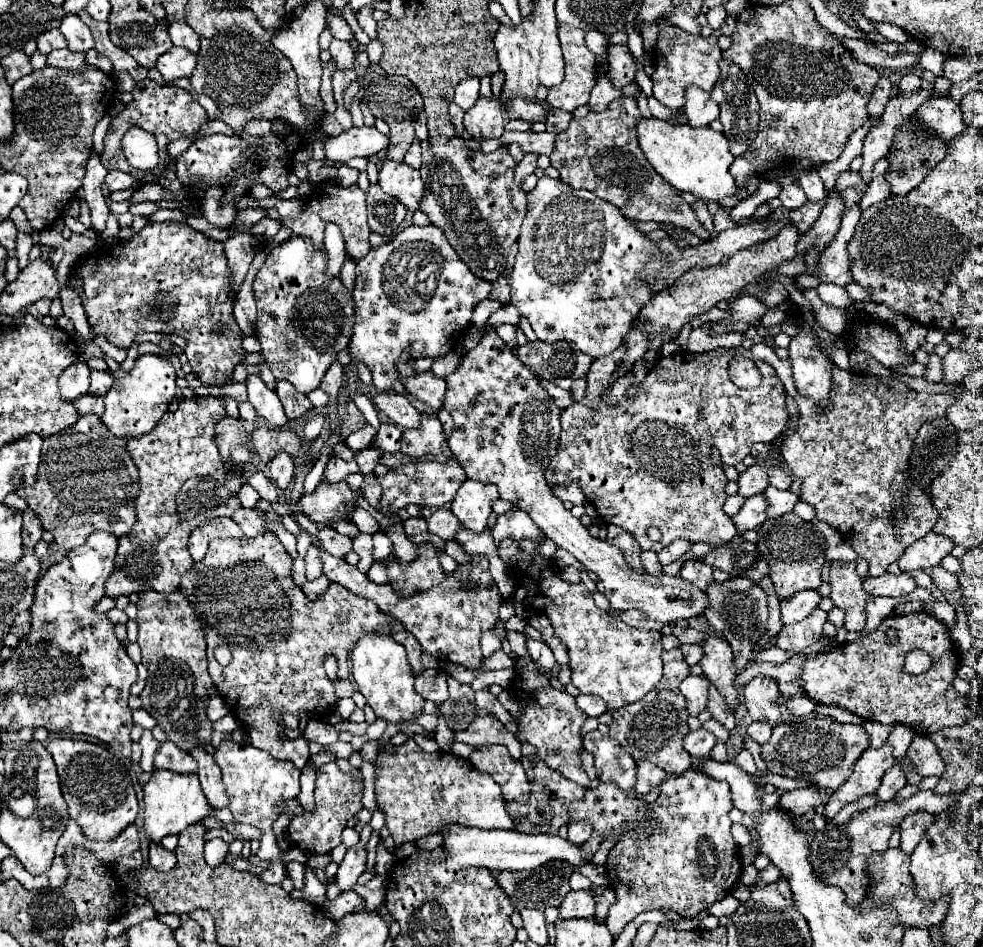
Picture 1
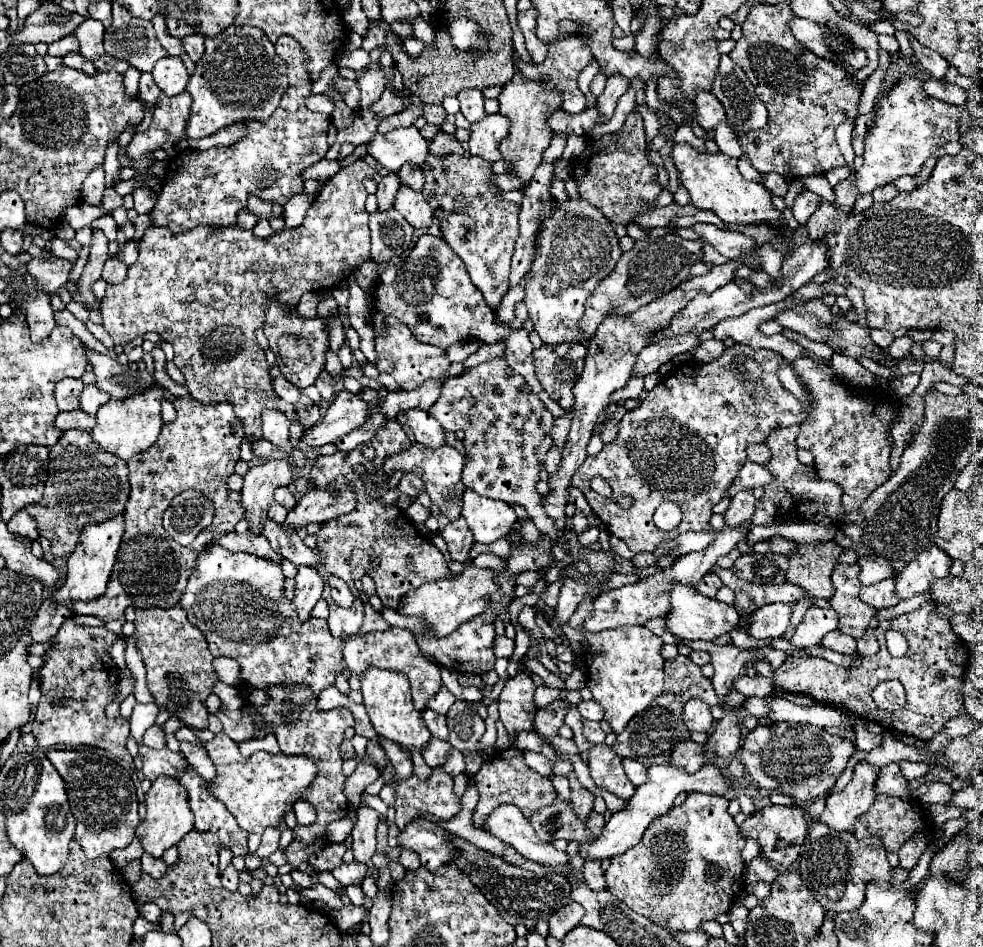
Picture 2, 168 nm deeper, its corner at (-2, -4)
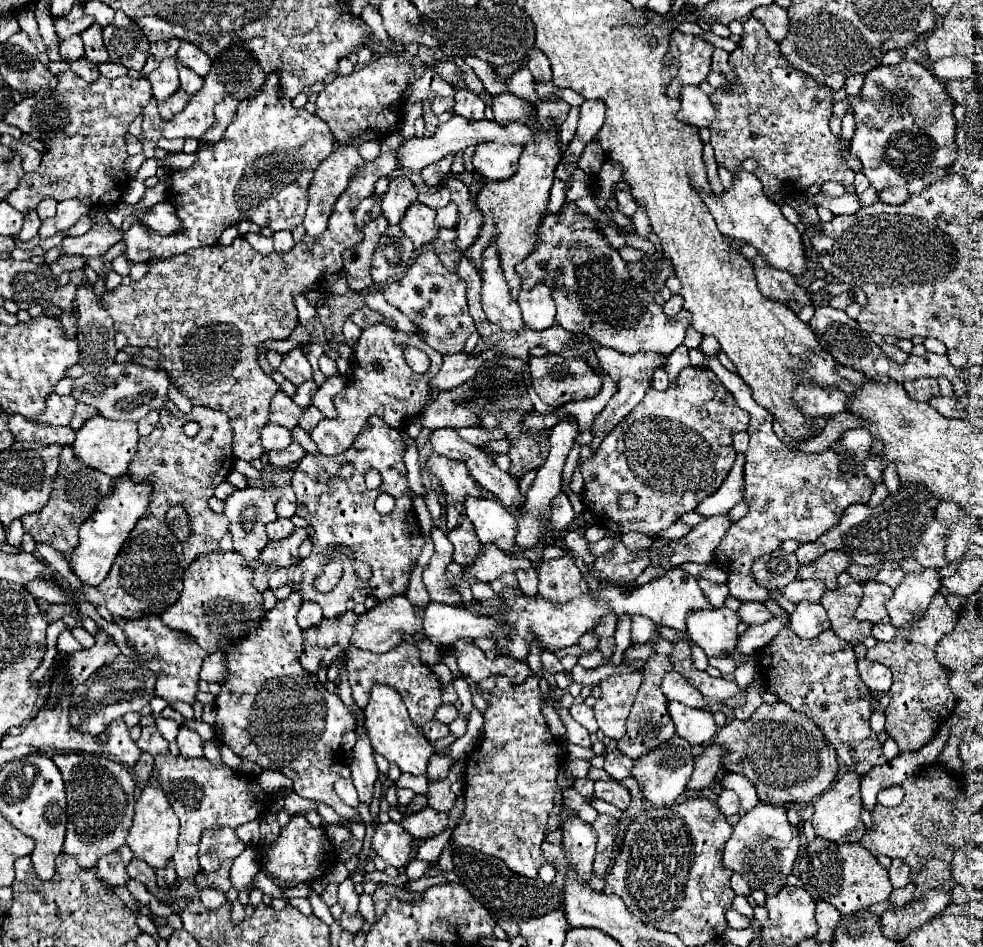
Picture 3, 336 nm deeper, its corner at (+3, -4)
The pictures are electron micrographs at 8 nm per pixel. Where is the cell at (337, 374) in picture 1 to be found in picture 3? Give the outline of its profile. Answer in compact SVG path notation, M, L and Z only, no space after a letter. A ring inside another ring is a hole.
M306 380L304 384L298 386L298 392L296 392L296 396L294 396L294 402L296 402L298 406L306 408L306 406L310 404L312 396L316 394L316 390L318 390L318 384L316 384L314 380Z

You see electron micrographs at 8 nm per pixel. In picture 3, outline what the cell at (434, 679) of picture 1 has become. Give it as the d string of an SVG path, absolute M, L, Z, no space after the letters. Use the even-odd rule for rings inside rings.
M442 704L442 706L436 708L434 718L440 720L440 722L444 722L444 724L450 724L456 718L456 714L458 714L458 710L454 708L454 704Z

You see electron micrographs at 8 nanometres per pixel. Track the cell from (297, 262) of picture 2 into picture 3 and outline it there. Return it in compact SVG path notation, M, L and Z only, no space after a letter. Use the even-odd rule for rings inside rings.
M394 134L394 136L384 138L384 140L382 140L382 152L380 152L380 156L378 156L374 162L364 162L360 168L354 170L354 174L352 174L352 178L350 178L346 190L344 190L344 192L340 194L340 198L336 200L334 212L332 212L330 218L328 218L328 228L326 228L320 236L314 238L314 236L308 236L308 234L306 234L304 240L296 242L292 250L280 252L280 254L278 254L278 252L272 252L272 254L268 254L268 256L262 256L260 252L256 252L244 238L236 238L236 240L234 240L232 244L228 244L228 246L212 244L210 248L196 248L194 252L186 252L186 254L182 254L182 256L172 256L172 258L166 258L166 260L148 260L148 262L146 262L146 264L148 264L148 272L146 272L140 280L130 282L130 284L120 284L120 286L116 286L114 290L106 290L106 292L104 292L102 304L106 306L108 314L110 314L112 320L114 320L114 330L116 330L116 332L122 332L122 334L128 338L128 344L130 344L130 346L136 346L136 348L142 348L142 346L158 348L158 350L160 350L160 358L166 360L166 362L162 362L162 368L168 370L168 374L172 376L172 384L174 384L194 406L208 406L208 408L216 408L216 410L226 412L228 422L230 422L232 432L234 432L232 450L234 450L234 456L236 456L236 458L242 458L242 460L248 460L248 462L250 462L250 460L262 456L264 448L262 448L262 444L260 444L260 430L262 430L264 424L268 422L268 404L270 404L272 396L278 392L278 384L276 384L266 372L262 372L262 368L258 366L258 346L262 346L268 338L280 338L280 340L290 338L292 330L298 326L294 298L296 298L298 294L304 294L308 288L322 284L326 276L342 272L342 268L344 268L342 252L348 250L348 248L352 248L352 246L356 246L356 244L364 238L364 232L358 230L356 220L354 220L356 208L358 208L358 204L360 204L364 198L368 198L370 194L374 194L374 184L376 184L378 178L388 176L390 172L394 172L394 170L398 168L398 166L396 166L396 160L394 160L394 150L396 150L398 144L402 144L402 140L404 140L404 138L402 138L400 134Z

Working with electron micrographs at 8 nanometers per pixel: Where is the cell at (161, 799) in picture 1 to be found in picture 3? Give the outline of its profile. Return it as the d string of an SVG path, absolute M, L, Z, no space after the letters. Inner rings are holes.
M152 780L150 786L142 790L142 796L136 800L136 812L134 812L134 824L128 832L126 844L132 848L134 856L148 862L152 868L164 868L166 862L172 858L178 842L178 818L174 816L174 810L170 808L170 800L166 800L166 792Z

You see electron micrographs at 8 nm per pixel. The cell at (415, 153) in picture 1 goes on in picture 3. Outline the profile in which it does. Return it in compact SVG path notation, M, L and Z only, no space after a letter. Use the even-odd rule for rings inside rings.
M396 176L390 180L386 194L382 196L382 212L386 214L390 224L398 224L404 210L418 198L418 190L414 182L406 176Z

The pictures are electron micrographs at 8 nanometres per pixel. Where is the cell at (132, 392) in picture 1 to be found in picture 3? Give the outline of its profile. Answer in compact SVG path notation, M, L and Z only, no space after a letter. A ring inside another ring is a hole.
M92 416L86 424L78 430L74 440L74 454L90 468L96 468L108 476L124 476L128 470L130 460L136 456L138 450L138 426L132 420L104 420L104 416Z

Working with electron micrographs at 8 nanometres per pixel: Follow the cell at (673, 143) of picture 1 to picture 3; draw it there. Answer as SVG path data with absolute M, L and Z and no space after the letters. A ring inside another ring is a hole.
M738 168L738 172L734 172L734 176L732 176L732 186L724 188L724 192L720 196L706 192L700 192L700 194L708 212L714 216L718 230L724 236L732 236L736 240L750 242L768 260L770 266L786 270L792 276L802 274L806 270L804 246L802 246L802 238L800 238L796 226L792 222L788 222L782 216L780 206L774 204L774 200L770 200L762 192L762 182L754 174Z

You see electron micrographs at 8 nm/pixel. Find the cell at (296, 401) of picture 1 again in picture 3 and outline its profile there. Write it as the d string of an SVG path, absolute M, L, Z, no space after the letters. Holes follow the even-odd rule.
M308 406L306 410L304 410L304 414L300 416L300 420L298 420L298 424L300 424L301 428L304 428L308 434L314 430L314 426L320 422L324 418L324 414L318 410L318 408L314 408L314 406Z

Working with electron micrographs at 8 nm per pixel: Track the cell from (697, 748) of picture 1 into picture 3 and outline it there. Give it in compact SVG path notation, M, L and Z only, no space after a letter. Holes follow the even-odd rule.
M674 736L668 742L660 744L650 754L642 756L640 760L636 760L634 762L634 768L632 768L632 778L638 780L638 784L646 792L646 798L654 806L668 806L668 804L674 804L674 800L686 788L686 784L688 784L688 780L692 776L692 768L694 768L692 746L686 744L686 740L682 740L680 736Z

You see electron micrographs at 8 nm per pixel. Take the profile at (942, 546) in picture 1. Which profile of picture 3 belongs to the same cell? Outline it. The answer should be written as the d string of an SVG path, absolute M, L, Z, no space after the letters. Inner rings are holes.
M922 568L918 572L908 572L904 580L896 586L894 596L886 602L886 610L896 628L908 628L910 622L922 616L932 602L934 594L940 590L938 568Z

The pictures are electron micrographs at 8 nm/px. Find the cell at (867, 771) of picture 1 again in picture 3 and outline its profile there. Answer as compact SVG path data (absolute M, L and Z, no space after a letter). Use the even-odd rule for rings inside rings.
M846 772L840 780L832 784L830 790L820 794L818 800L814 802L816 812L812 816L812 824L814 824L816 836L822 836L832 842L840 842L840 844L858 842L864 836L864 822L860 820L860 808L862 808L860 776L856 776L856 772Z

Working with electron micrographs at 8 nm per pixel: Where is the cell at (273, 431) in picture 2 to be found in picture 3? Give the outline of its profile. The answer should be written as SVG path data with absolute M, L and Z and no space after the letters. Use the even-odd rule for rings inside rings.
M266 424L262 428L262 446L266 452L270 450L284 450L292 442L290 430L278 424Z

